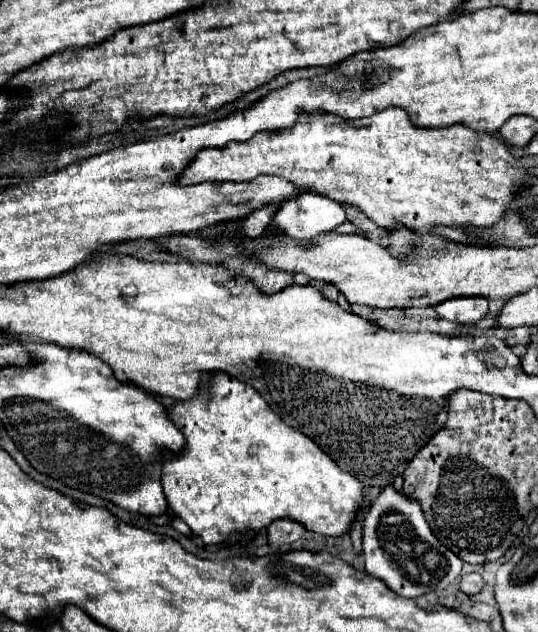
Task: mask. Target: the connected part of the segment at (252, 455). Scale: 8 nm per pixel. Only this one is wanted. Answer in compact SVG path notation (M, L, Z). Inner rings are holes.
M222 371L206 373L192 399L180 401L168 409L168 419L184 433L184 449L180 455L162 455L162 489L168 507L206 545L222 543L232 531L258 531L268 527L274 519L294 519L314 533L334 537L350 531L354 513L364 501L364 485L350 473L338 469L310 437L288 427L252 385Z

